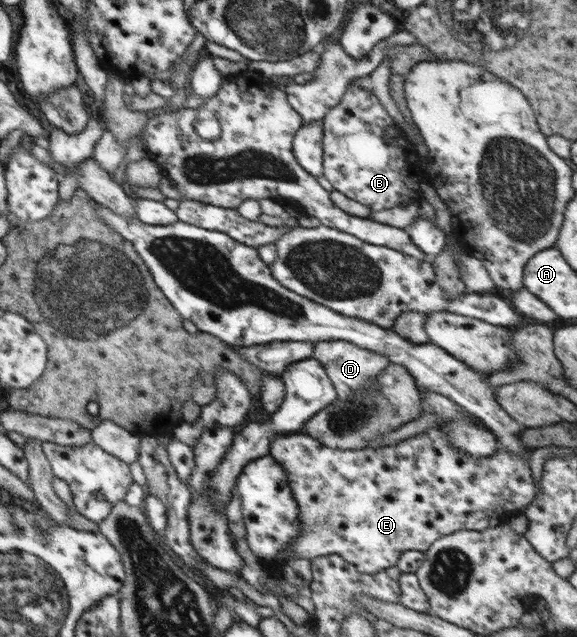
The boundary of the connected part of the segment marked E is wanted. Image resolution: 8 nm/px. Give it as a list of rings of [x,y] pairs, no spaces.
[[[441,426],[431,427],[425,433],[416,434],[408,439],[399,441],[392,445],[374,448],[363,448],[359,450],[342,450],[333,449],[323,445],[319,440],[307,434],[293,433],[290,435],[279,435],[277,438],[273,438],[270,441],[270,454],[276,459],[277,464],[281,464],[284,470],[287,472],[287,479],[292,489],[293,495],[297,500],[300,507],[300,527],[302,531],[296,541],[287,543],[288,549],[280,551],[279,558],[287,559],[313,559],[319,557],[319,555],[329,555],[331,553],[337,553],[343,557],[347,563],[355,565],[361,573],[379,573],[384,569],[393,567],[400,558],[400,555],[404,551],[427,551],[435,540],[447,534],[459,531],[460,529],[468,529],[475,531],[483,531],[498,524],[499,515],[504,511],[521,511],[527,512],[529,505],[534,501],[536,497],[535,481],[531,474],[531,468],[527,460],[522,460],[519,456],[512,454],[505,448],[501,448],[498,443],[498,448],[494,454],[487,457],[476,459],[470,453],[456,450],[450,441],[446,438],[446,435],[442,432]]]

